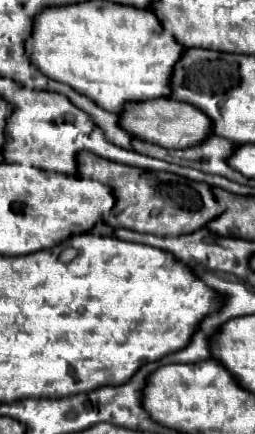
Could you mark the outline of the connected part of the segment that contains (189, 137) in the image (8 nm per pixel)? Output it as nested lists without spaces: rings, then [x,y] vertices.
[[[167,97],[147,99],[137,103],[129,101],[127,105],[123,105],[123,111],[119,113],[119,123],[123,125],[123,129],[127,129],[127,133],[131,133],[131,137],[143,139],[147,143],[153,143],[165,149],[193,147],[211,135],[211,121],[207,115],[203,115],[199,109],[187,103],[173,101]]]

